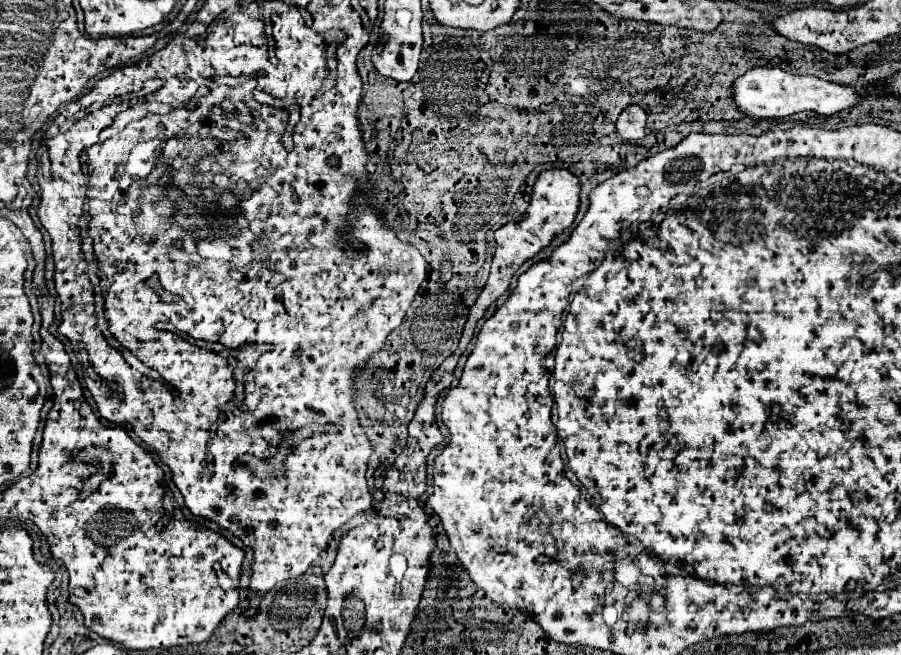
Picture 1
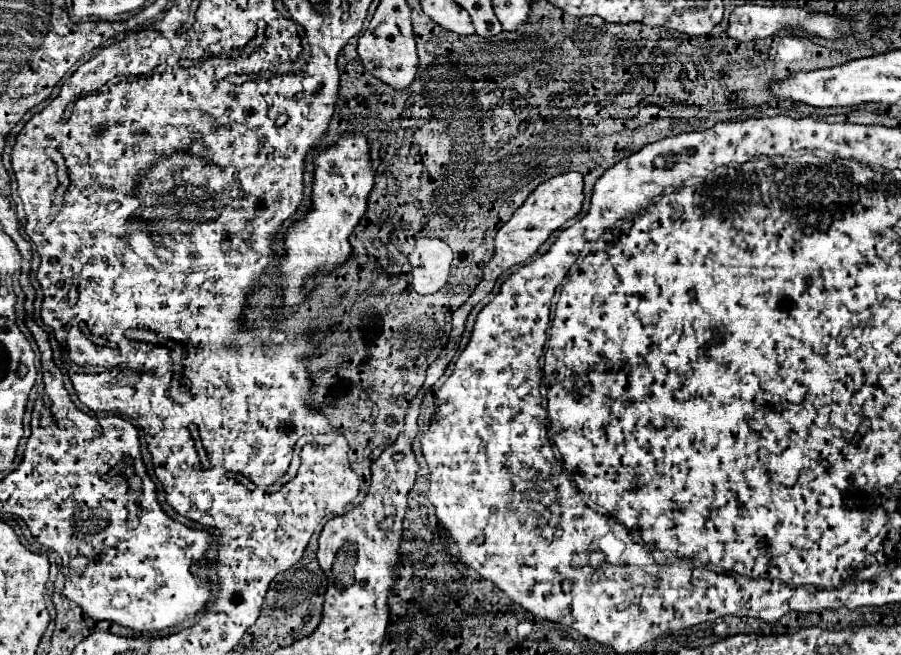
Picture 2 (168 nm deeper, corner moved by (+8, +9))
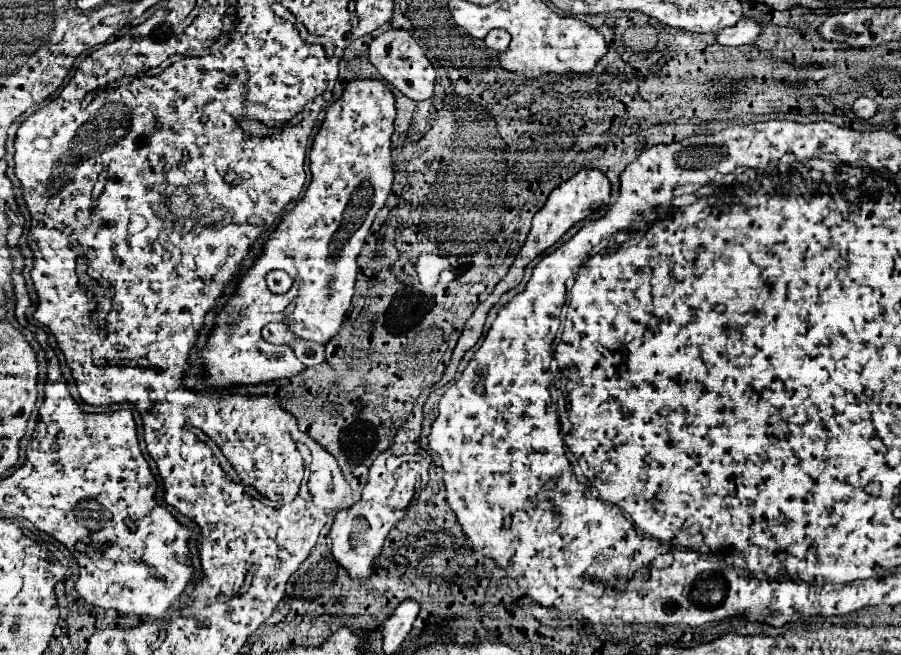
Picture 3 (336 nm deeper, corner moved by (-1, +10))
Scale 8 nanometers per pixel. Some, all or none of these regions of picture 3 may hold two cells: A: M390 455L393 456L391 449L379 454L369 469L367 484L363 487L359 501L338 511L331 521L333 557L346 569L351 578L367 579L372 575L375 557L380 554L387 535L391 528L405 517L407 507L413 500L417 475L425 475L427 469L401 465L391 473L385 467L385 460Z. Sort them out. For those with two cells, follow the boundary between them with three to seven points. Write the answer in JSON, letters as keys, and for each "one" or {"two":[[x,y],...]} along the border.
{"A":"one"}

